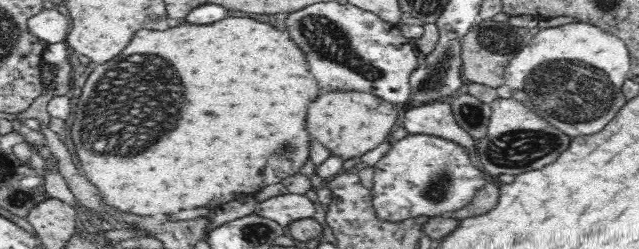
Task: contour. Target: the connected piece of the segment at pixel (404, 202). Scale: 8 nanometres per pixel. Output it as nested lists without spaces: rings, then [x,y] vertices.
[[[411,134],[394,142],[385,156],[372,166],[374,170],[372,204],[380,220],[401,222],[419,216],[432,217],[448,216],[468,206],[473,196],[485,186],[485,171],[478,163],[469,157],[467,149],[451,141],[427,134]]]

